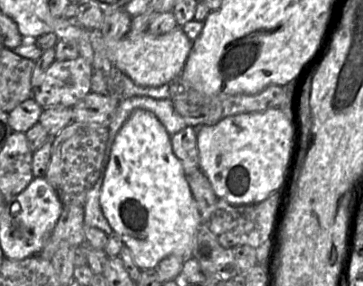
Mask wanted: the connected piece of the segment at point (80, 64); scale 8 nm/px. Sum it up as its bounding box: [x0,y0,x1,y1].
[33,57,92,109]

